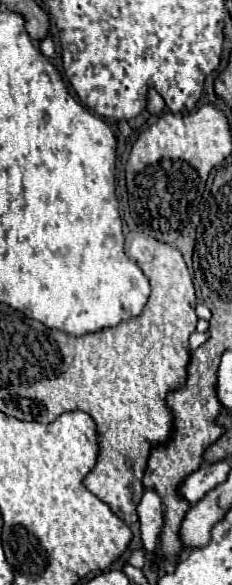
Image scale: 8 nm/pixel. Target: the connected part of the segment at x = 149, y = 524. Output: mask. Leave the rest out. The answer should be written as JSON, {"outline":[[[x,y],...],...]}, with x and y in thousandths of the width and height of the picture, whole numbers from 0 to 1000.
{"outline":[[[638,836],[595,863],[595,880],[603,880],[603,904],[612,904],[612,928],[638,945],[672,942],[681,915],[698,908],[698,853],[664,836]]]}

